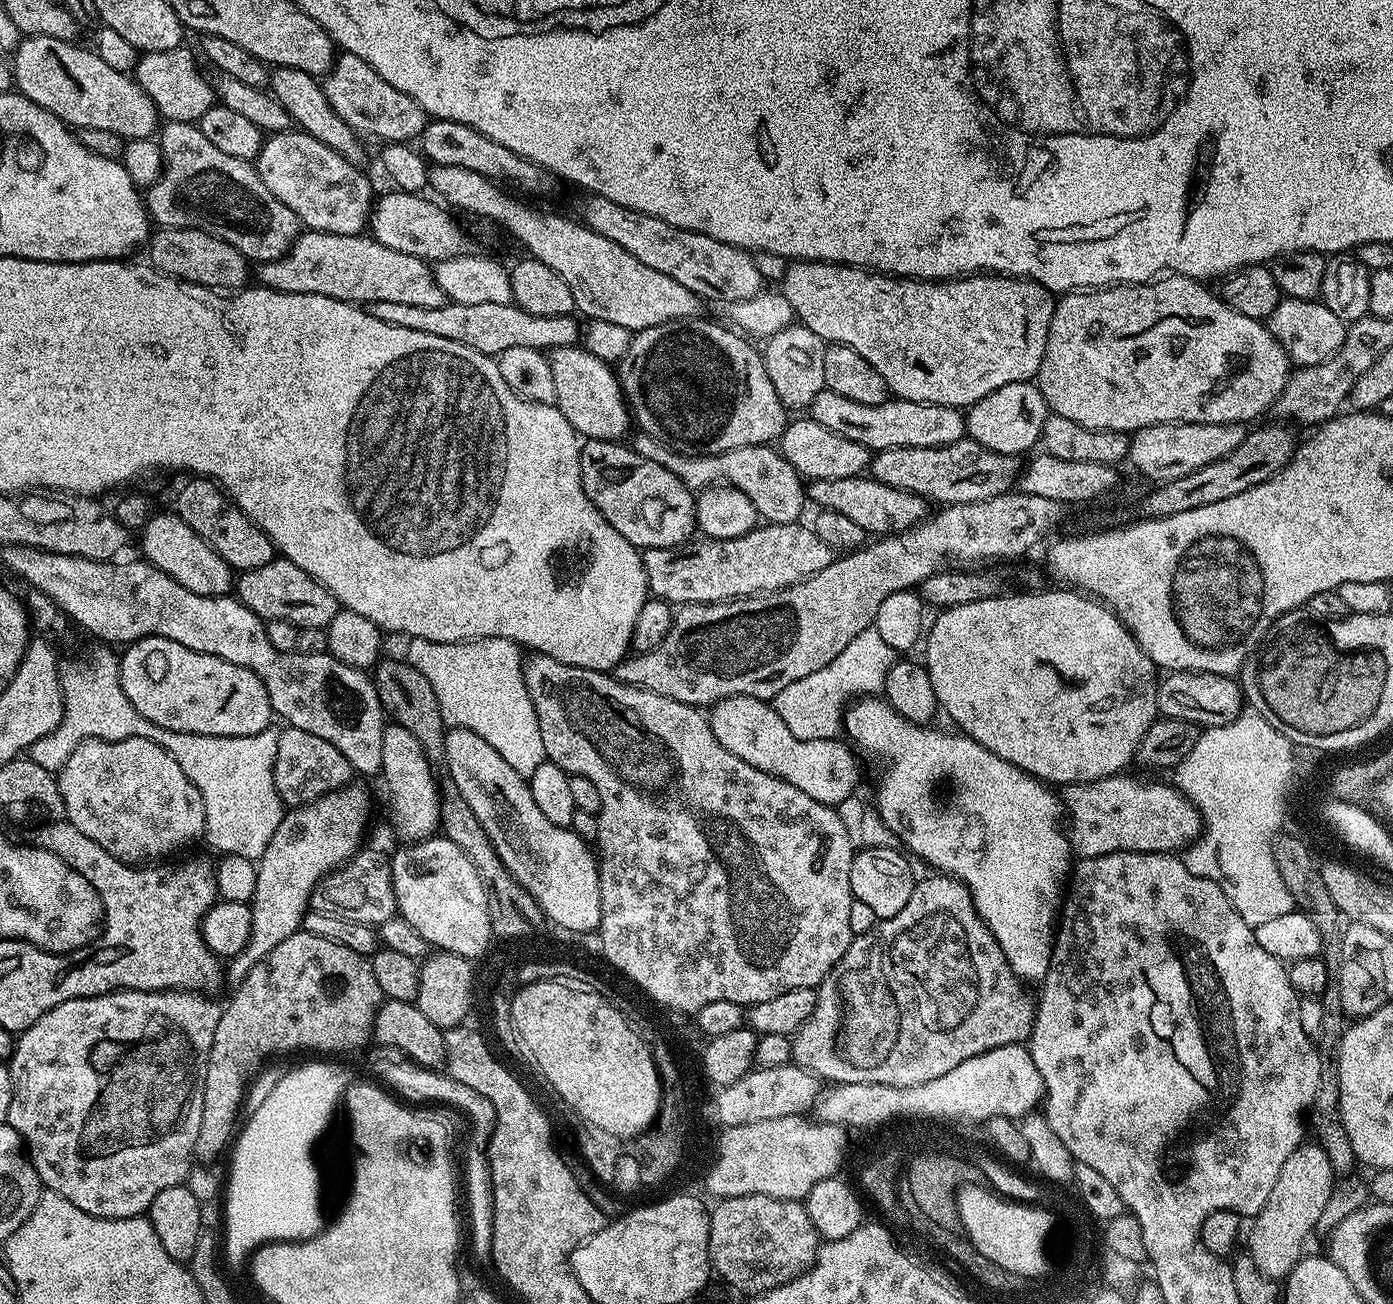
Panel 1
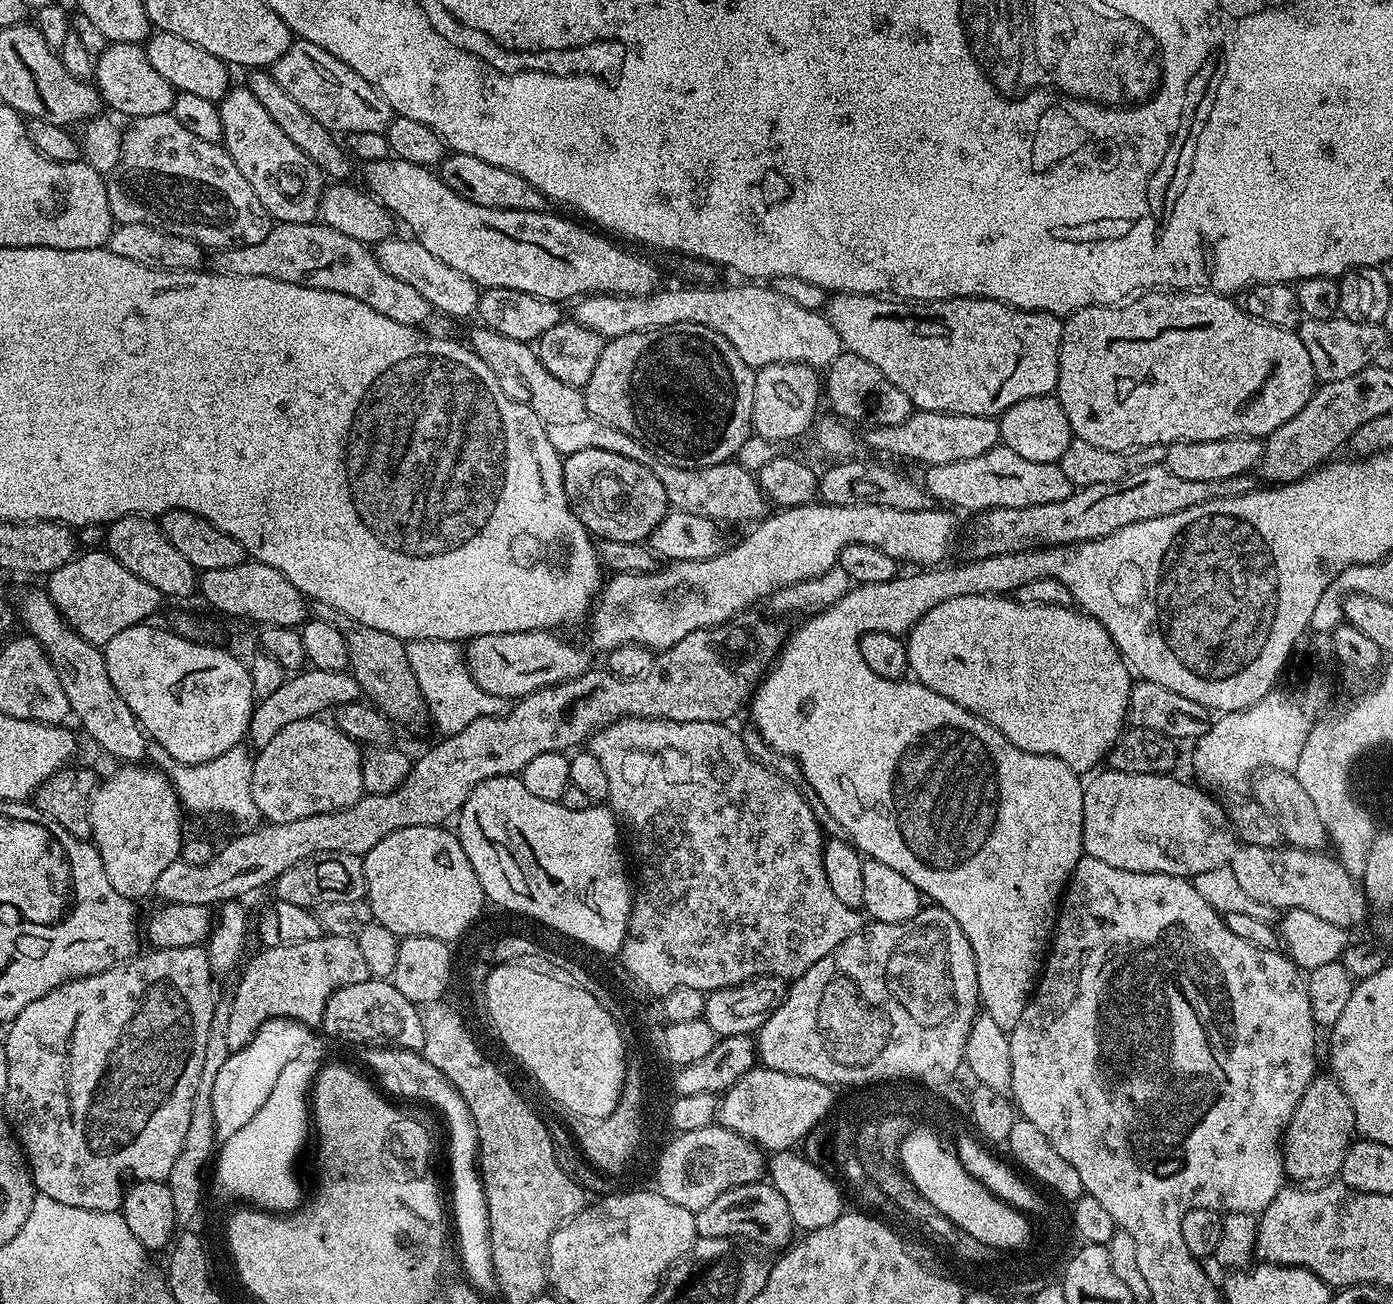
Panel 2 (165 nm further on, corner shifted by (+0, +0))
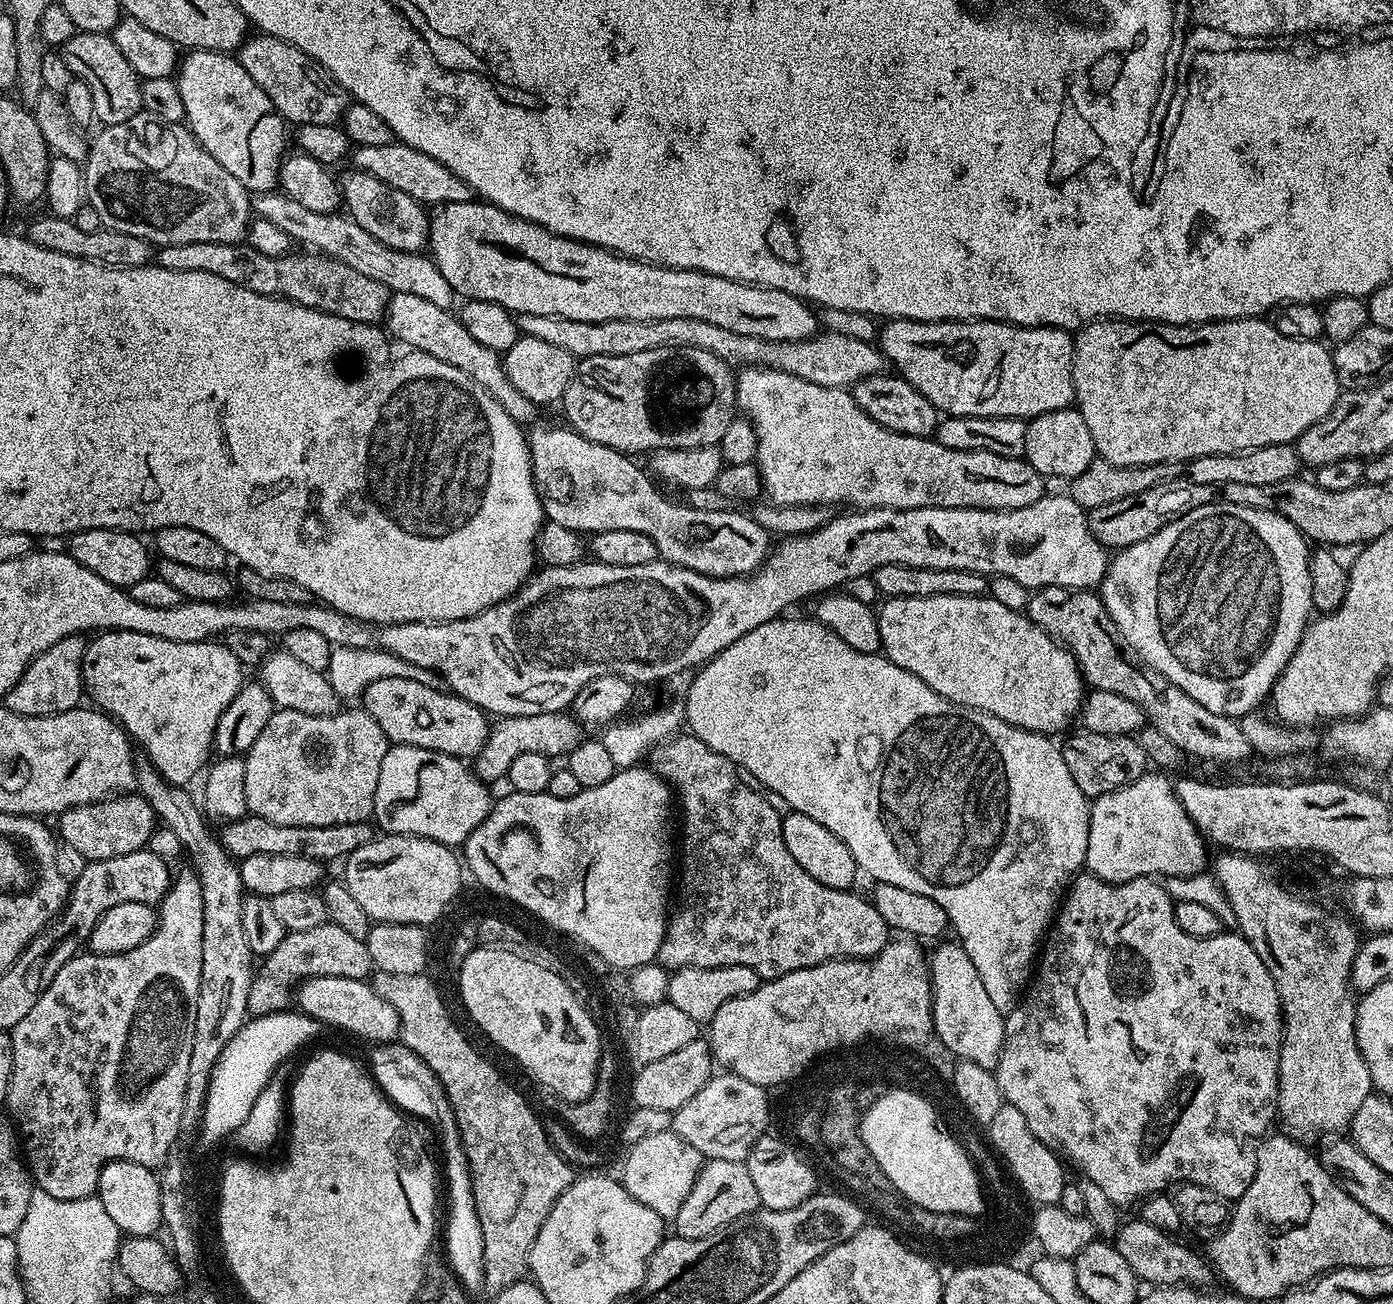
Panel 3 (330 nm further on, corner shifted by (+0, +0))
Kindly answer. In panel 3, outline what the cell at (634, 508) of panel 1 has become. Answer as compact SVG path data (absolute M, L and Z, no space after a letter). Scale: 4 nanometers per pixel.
M536 422L527 429L528 449L532 459L532 477L536 483L536 492L544 507L544 515L548 520L558 522L558 526L566 526L581 534L595 534L606 530L634 530L638 534L646 534L654 542L657 553L669 564L677 564L707 576L726 579L728 576L749 576L755 572L768 558L770 551L770 534L752 520L751 515L744 516L739 510L727 513L728 528L736 532L736 540L728 544L728 548L696 548L700 544L699 536L703 534L705 513L688 507L687 503L675 504L667 500L654 483L653 477L635 464L631 455L614 450L610 446L602 446L598 442L590 442L585 436L579 436L571 427L559 428L556 424L540 424Z

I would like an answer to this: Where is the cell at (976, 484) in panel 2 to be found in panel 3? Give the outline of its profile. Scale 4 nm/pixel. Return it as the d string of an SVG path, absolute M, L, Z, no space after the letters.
M759 366L741 367L735 373L735 377L736 407L751 421L752 428L756 433L757 452L754 463L760 470L763 495L771 503L781 504L782 506L814 506L815 504L841 506L840 504L849 504L847 507L852 510L863 510L865 508L901 508L902 510L910 510L911 508L982 508L986 512L1009 512L1010 510L1018 510L1022 506L1030 506L1046 495L1045 477L1040 476L1038 470L1034 470L1034 466L1030 466L1027 460L1006 458L1002 454L990 454L989 452L950 450L939 444L935 438L911 436L894 430L886 430L882 426L878 426L878 422L874 422L874 418L870 418L870 414L866 414L860 409L858 402L854 402L849 389L818 386L814 382L806 382L794 374L786 374L782 370Z

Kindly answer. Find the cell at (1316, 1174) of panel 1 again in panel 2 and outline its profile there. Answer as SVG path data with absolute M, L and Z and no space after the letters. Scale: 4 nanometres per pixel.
M1318 1074L1306 1086L1288 1127L1284 1129L1282 1147L1284 1149L1284 1171L1293 1181L1308 1182L1311 1176L1332 1178L1339 1173L1342 1158L1346 1158L1348 1145L1353 1143L1356 1123L1354 1110L1331 1074Z

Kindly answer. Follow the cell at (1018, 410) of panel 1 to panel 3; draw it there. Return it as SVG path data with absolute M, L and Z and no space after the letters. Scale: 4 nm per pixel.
M1074 406L1033 416L1027 421L1027 426L1023 459L1030 466L1034 466L1040 476L1057 476L1061 482L1067 482L1082 474L1082 470L1086 470L1086 466L1090 466L1097 459L1094 438L1090 438L1086 421Z

